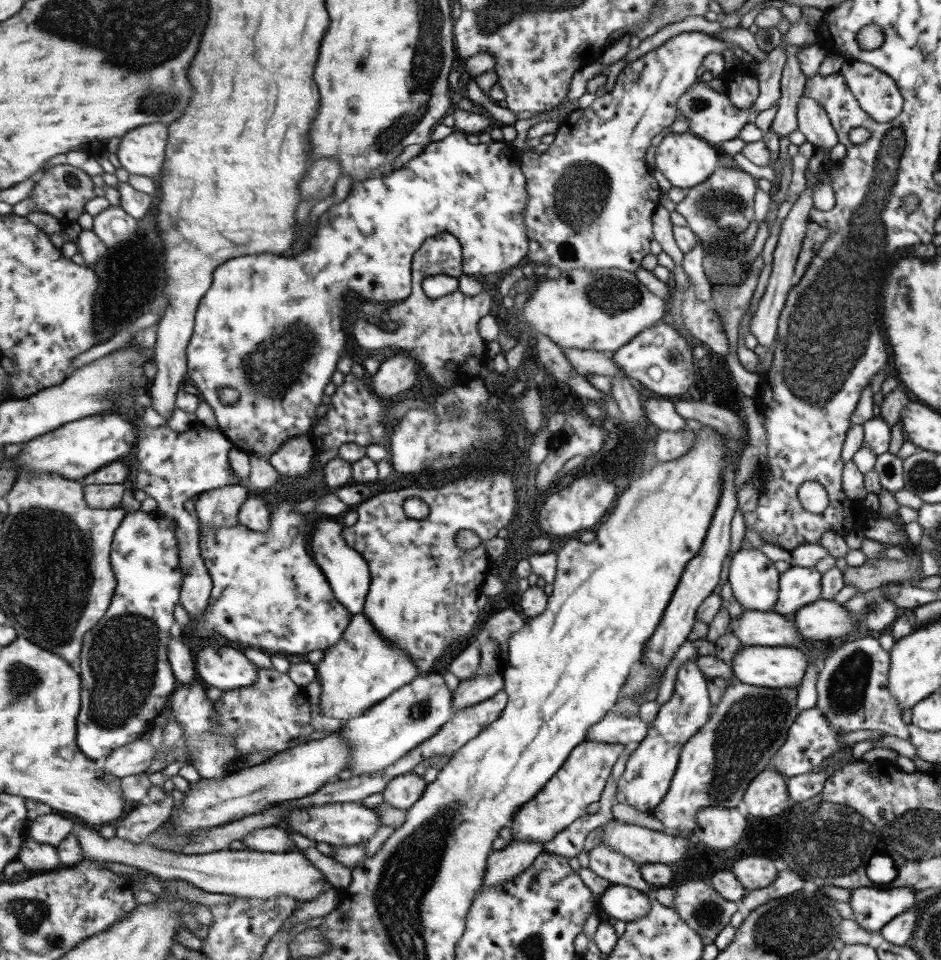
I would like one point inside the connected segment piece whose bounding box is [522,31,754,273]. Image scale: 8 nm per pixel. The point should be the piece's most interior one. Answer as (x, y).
(590, 195)

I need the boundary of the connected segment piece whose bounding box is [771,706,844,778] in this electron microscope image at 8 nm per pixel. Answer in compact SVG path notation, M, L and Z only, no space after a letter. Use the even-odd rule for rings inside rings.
M811 707L798 711L797 716L788 728L784 743L773 755L771 769L785 778L811 773L814 766L819 766L824 758L837 752L844 743L839 739L841 731L830 728L825 715L817 708Z

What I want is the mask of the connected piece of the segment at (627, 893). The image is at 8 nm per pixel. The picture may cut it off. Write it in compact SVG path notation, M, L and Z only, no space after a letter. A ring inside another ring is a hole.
M609 883L609 888L598 897L598 908L609 917L624 923L647 916L651 904L649 897L634 888Z

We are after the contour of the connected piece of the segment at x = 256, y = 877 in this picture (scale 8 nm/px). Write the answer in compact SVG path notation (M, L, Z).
M75 824L75 834L84 850L84 860L118 862L134 866L143 872L164 880L186 880L211 893L223 893L247 898L277 898L292 896L299 901L312 901L328 888L328 878L300 851L285 853L245 850L225 850L207 854L183 854L175 851L159 850L151 844L133 843L121 838L107 839L89 826Z

